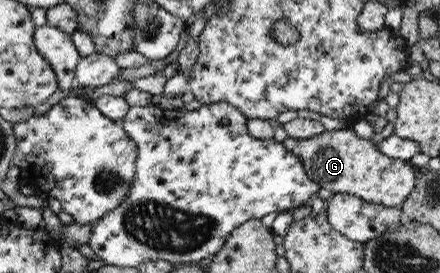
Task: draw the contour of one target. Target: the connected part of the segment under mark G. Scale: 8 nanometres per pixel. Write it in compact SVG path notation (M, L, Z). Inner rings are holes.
M352 128L336 130L323 130L312 138L293 139L287 137L282 140L281 145L290 151L301 162L306 176L317 184L319 188L330 190L333 193L344 193L355 196L360 200L371 202L375 205L387 207L400 207L403 200L413 189L418 171L406 160L391 159L382 154L370 139L362 139L354 134Z

